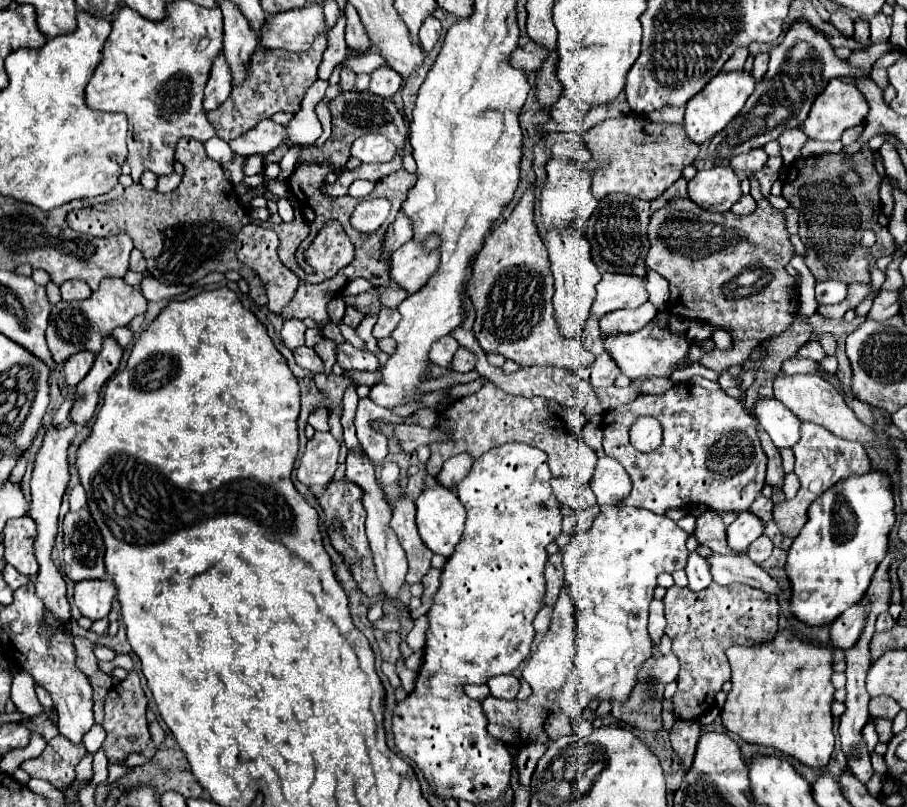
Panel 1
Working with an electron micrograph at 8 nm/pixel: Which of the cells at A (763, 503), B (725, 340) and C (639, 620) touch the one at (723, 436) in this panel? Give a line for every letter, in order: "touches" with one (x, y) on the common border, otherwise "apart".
A: touches (753, 501)
B: apart
C: touches (640, 507)

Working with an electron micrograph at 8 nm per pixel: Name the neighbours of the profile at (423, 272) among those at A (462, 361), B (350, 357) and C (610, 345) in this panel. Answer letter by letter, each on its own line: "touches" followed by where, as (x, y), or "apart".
A: apart
B: apart
C: apart

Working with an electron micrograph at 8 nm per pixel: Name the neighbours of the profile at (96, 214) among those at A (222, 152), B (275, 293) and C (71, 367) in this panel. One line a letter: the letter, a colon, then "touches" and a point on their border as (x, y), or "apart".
A: touches (210, 157)
B: touches (245, 266)
C: apart

